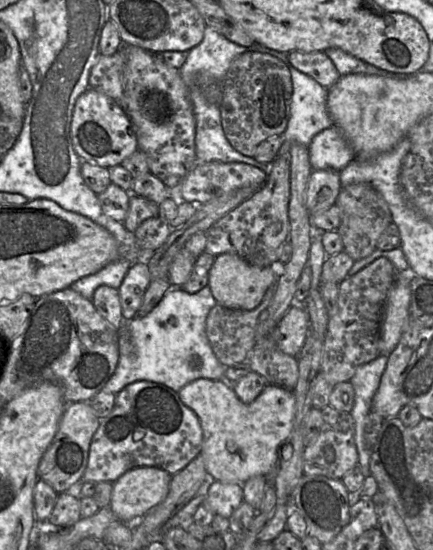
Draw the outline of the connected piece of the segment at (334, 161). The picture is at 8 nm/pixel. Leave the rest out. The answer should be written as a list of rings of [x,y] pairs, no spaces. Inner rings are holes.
[[[334,124],[313,138],[308,152],[313,170],[332,169],[340,172],[355,158],[350,142]]]

